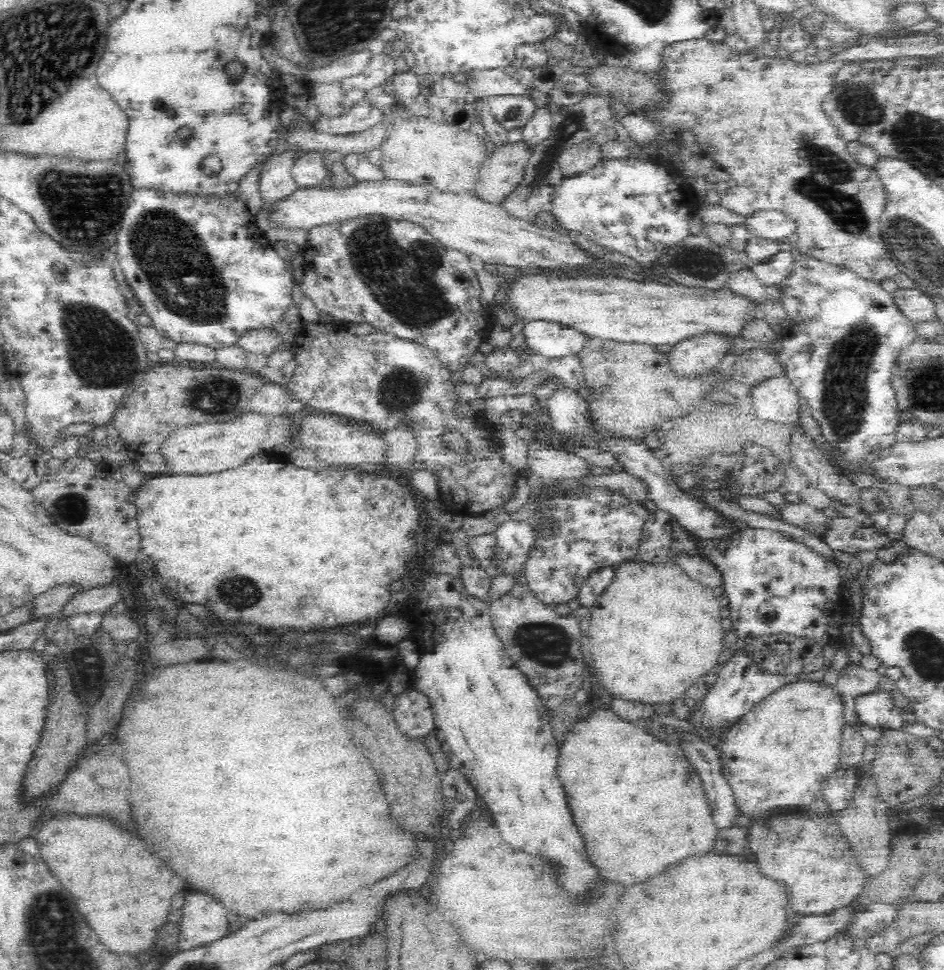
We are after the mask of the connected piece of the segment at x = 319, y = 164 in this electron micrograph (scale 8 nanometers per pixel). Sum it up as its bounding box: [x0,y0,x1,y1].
[289,152,328,188]

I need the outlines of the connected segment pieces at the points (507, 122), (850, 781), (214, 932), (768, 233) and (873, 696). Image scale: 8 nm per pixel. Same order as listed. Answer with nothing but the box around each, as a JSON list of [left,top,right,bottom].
[[488,95,538,130],[824,769,857,815],[178,892,229,952],[745,210,795,241],[855,689,910,730]]

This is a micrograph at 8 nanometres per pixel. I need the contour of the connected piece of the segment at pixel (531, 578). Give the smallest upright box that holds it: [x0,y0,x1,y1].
[522,486,651,606]

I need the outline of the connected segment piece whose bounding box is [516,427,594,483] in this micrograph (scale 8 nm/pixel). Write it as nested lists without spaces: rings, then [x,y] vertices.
[[[520,427],[516,434],[526,443],[527,455],[532,471],[545,481],[582,480],[594,472],[594,467],[576,453],[570,454],[552,443],[542,443],[530,430]]]

